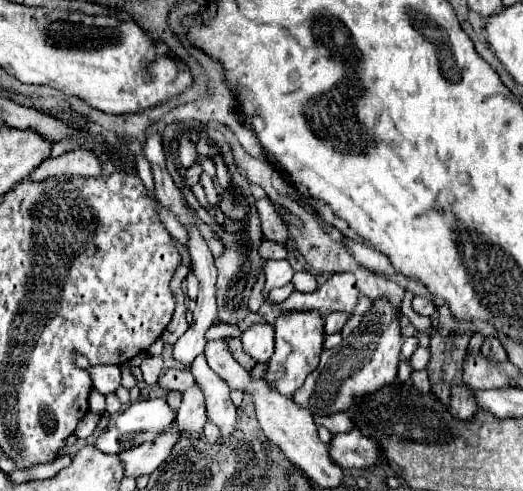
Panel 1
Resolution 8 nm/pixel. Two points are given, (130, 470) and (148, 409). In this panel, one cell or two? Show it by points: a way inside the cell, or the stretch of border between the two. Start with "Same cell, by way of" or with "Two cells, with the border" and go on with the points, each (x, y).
Two cells, with the border (118, 455), (125, 450), (141, 446), (141, 444), (155, 443), (162, 433), (165, 433), (175, 424)

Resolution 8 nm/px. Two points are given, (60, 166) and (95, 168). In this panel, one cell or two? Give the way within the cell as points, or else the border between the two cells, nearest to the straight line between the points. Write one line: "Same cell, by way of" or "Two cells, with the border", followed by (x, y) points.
Same cell, by way of (78, 168)

